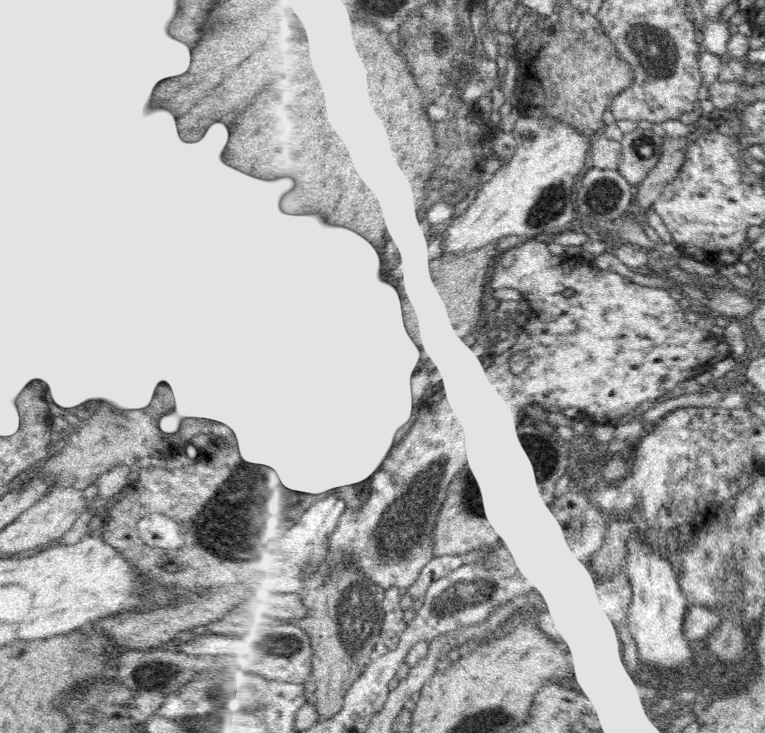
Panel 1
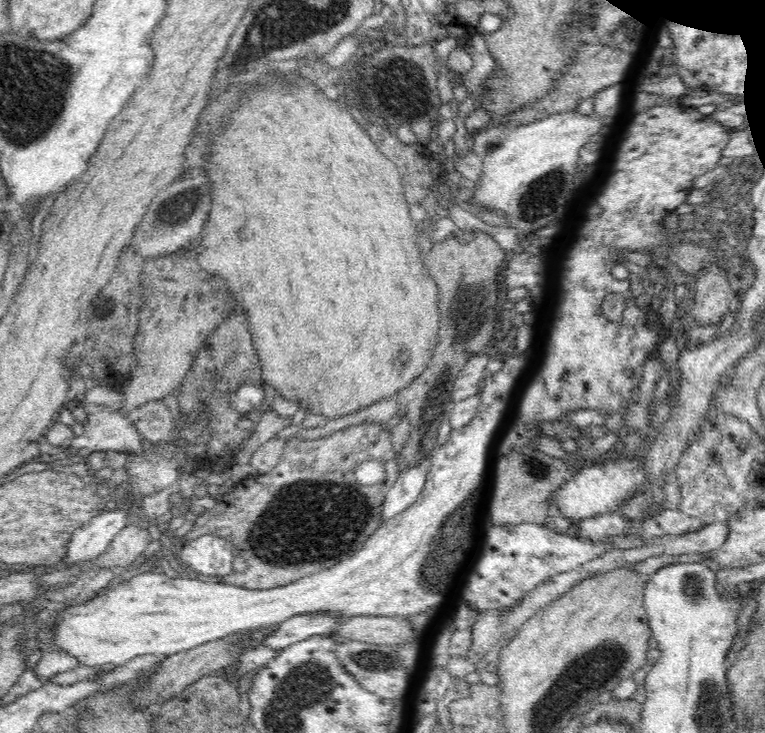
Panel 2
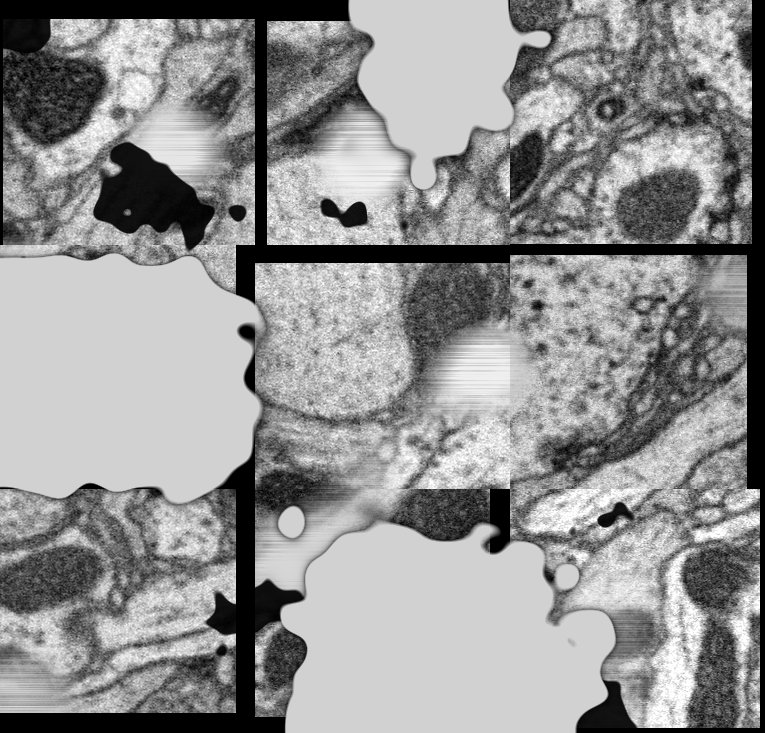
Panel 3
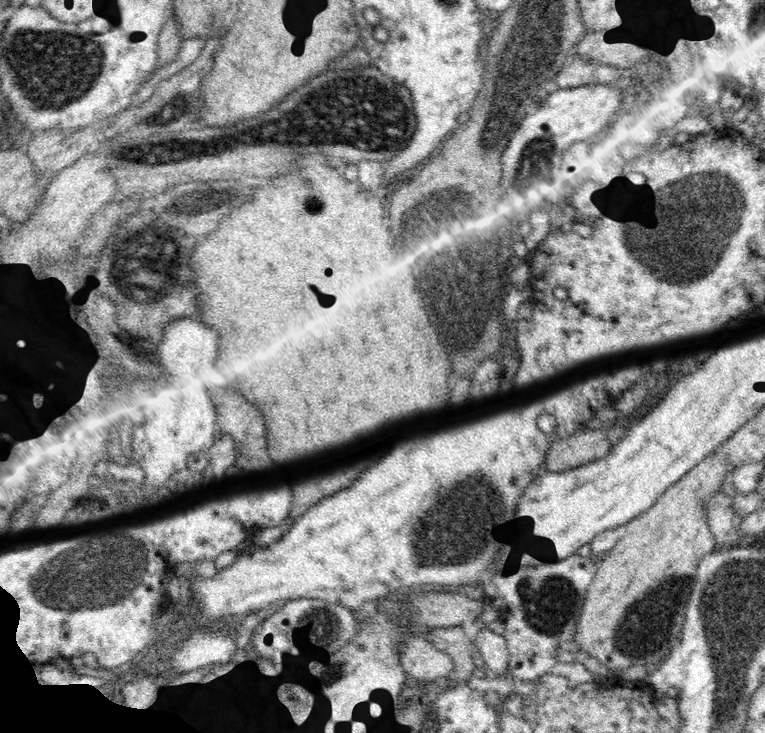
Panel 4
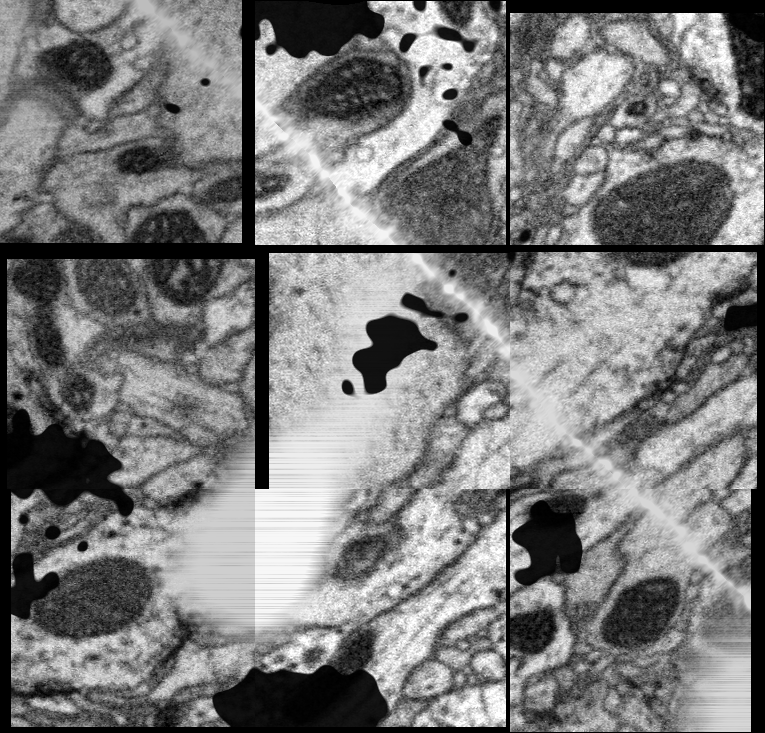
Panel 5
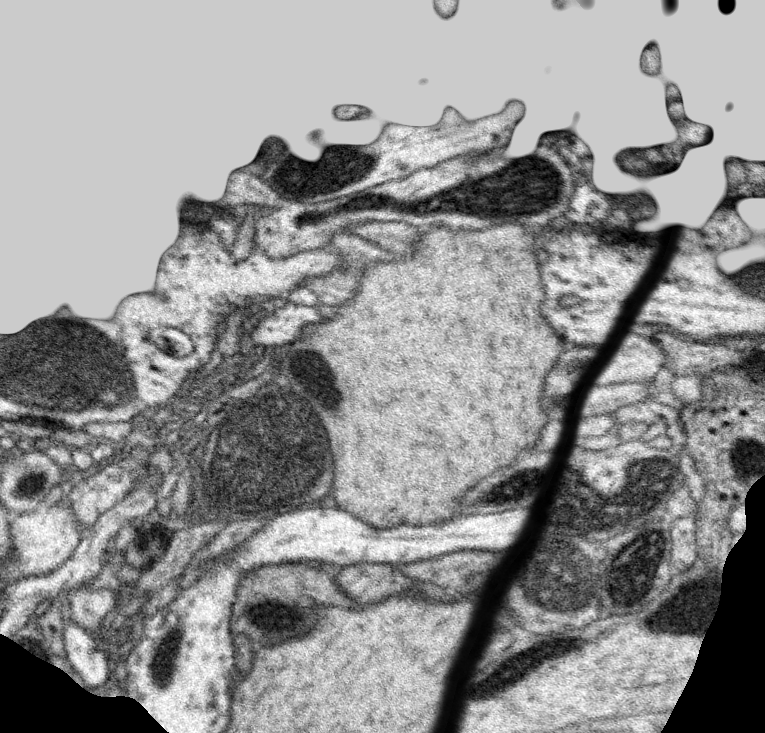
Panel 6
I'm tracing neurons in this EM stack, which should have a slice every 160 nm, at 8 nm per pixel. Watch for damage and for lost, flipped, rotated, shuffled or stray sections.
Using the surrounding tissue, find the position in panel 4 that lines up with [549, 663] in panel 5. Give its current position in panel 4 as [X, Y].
[568, 659]

